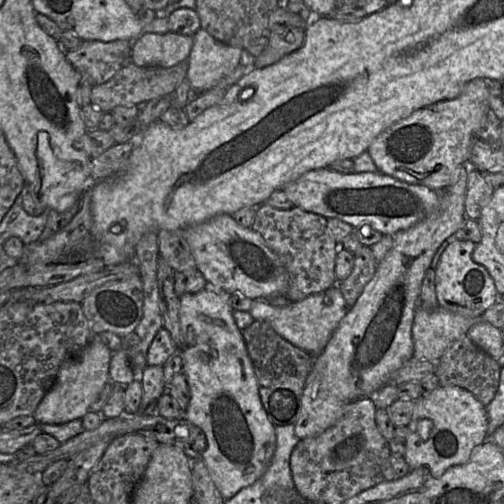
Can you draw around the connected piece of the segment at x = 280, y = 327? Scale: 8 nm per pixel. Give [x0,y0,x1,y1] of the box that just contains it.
[249,285,347,356]

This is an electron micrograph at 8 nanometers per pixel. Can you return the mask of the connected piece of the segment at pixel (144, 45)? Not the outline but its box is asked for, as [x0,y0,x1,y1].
[131,33,193,67]

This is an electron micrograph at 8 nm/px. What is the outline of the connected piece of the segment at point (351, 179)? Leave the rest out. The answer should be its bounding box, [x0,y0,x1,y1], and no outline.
[281,168,440,235]

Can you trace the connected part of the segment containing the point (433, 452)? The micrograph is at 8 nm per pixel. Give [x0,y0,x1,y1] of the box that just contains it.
[403,385,487,477]

